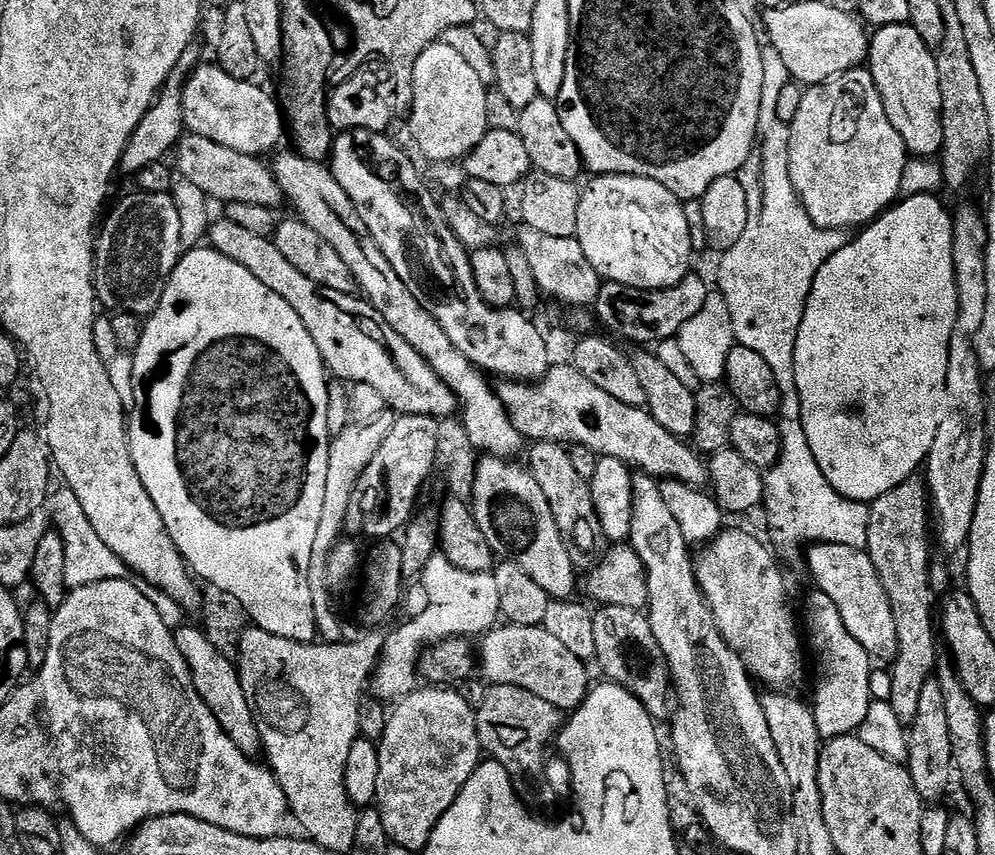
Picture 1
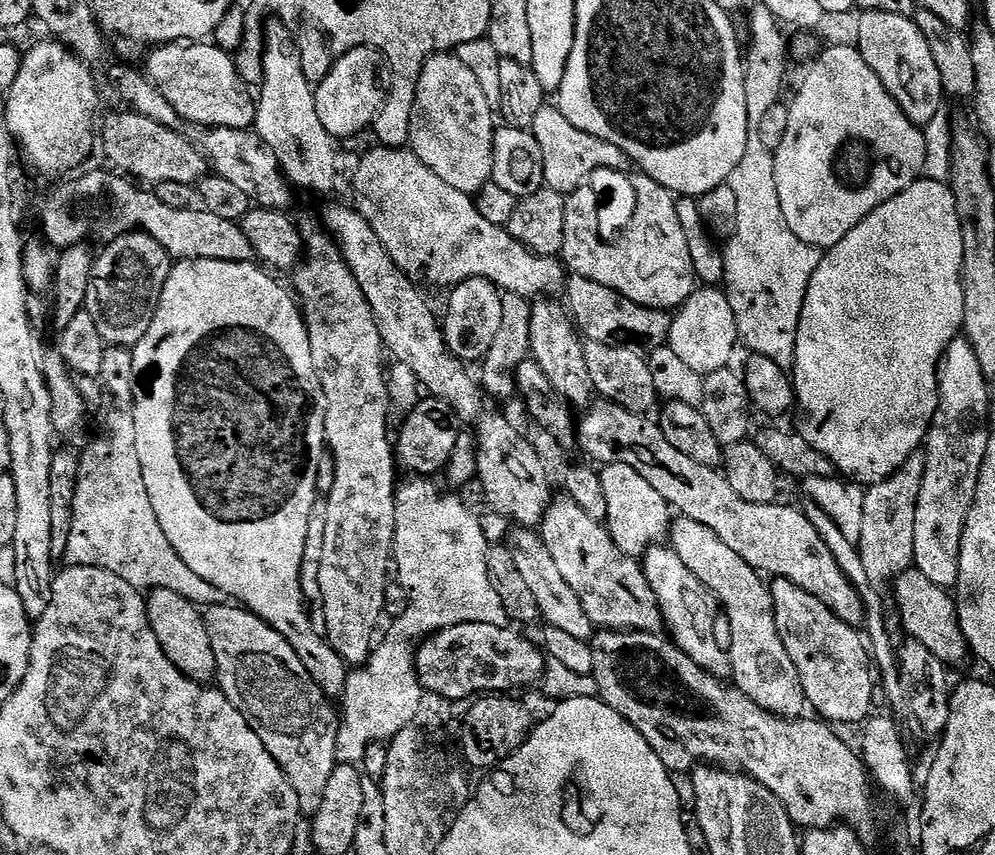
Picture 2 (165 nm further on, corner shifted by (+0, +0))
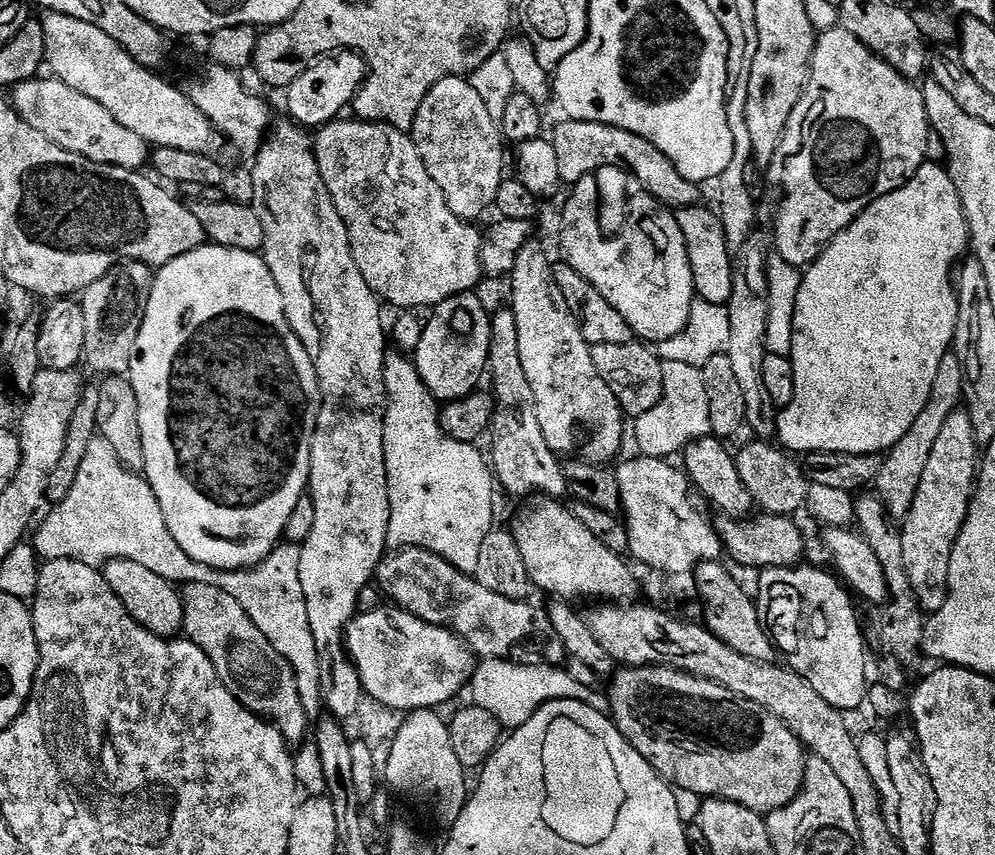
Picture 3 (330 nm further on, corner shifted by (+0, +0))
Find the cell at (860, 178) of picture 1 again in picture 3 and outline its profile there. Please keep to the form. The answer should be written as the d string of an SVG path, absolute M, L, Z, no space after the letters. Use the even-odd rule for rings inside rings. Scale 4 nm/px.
M843 26L819 33L816 49L812 55L812 71L808 74L808 85L804 88L802 98L790 114L790 122L782 134L782 142L774 154L771 164L768 165L767 175L772 175L772 180L784 191L784 201L780 204L780 217L776 220L776 249L775 251L788 264L807 266L820 257L825 244L831 242L842 230L846 230L866 210L866 206L873 204L878 198L898 190L908 180L914 179L916 171L926 163L928 156L928 141L930 139L930 125L924 93L913 81L907 80L898 70L894 70L881 56L875 56L865 44L858 42L854 34L850 34Z

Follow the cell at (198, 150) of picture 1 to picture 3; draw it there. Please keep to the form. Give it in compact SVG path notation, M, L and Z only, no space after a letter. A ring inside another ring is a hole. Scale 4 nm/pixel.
M44 79L27 80L10 92L12 107L30 126L34 126L34 130L38 130L38 134L46 134L52 144L62 146L62 150L70 150L82 158L90 158L90 162L133 170L143 169L149 163L149 145L138 138L134 130L126 130L126 126L122 126L122 122L118 122L114 114L106 110L106 106L98 106L94 98L86 98L86 94L70 90L70 86L61 80Z

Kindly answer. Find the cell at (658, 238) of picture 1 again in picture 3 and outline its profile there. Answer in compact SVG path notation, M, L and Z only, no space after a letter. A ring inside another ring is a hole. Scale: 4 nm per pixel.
M591 175L571 185L572 197L564 208L564 229L560 232L560 240L564 243L563 259L582 278L590 281L598 294L602 294L602 298L606 298L606 302L610 302L610 306L614 306L614 310L626 318L626 322L630 322L633 337L649 345L659 346L687 326L692 303L698 296L682 230L679 229L675 215L659 200L655 200L648 192L635 190L636 192L624 193L620 198L622 203L628 204L628 217L625 218L620 233L617 236L607 236L600 229L600 203L604 196L600 193L600 184L596 179L595 175Z

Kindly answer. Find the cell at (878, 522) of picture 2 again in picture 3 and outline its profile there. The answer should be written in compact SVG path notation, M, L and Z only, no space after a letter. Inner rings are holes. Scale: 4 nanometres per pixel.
M955 354L946 355L942 358L942 366L938 366L938 374L934 377L934 386L930 386L930 398L922 414L918 414L914 426L910 426L904 437L888 449L884 456L882 474L878 474L874 492L883 502L889 516L903 518L910 514L918 486L922 482L922 474L926 470L926 462L930 462L930 450L934 450L934 441L942 435L942 426L946 426L950 414L961 407L965 396L964 367Z

